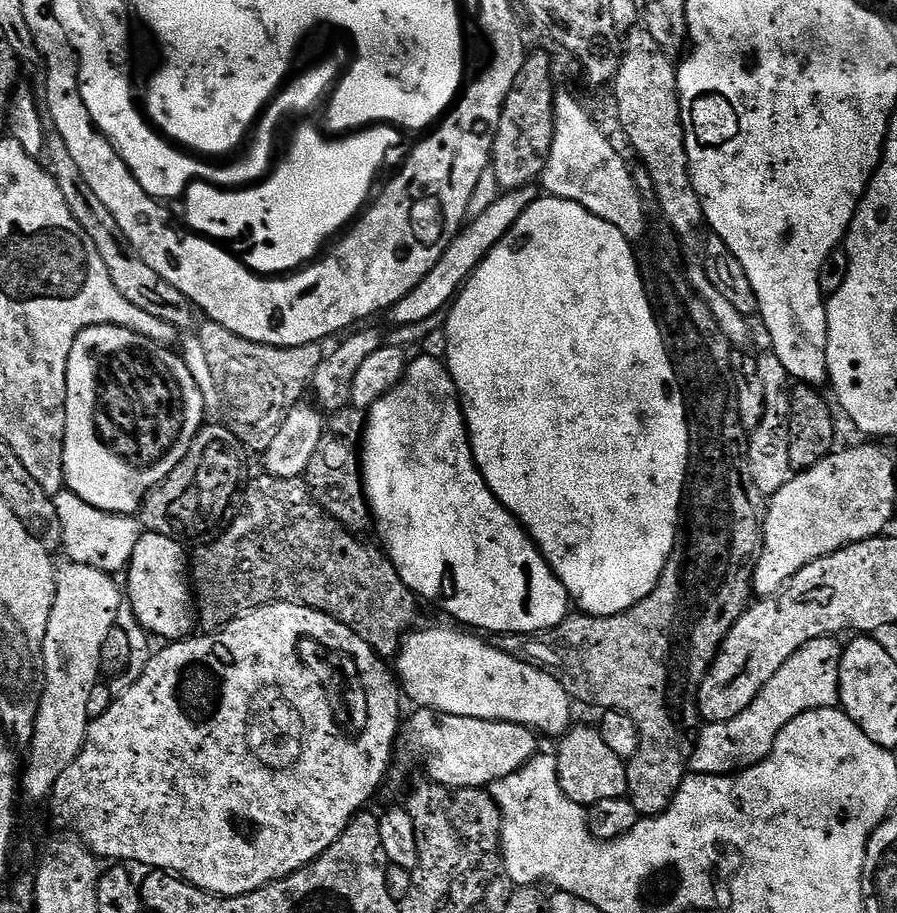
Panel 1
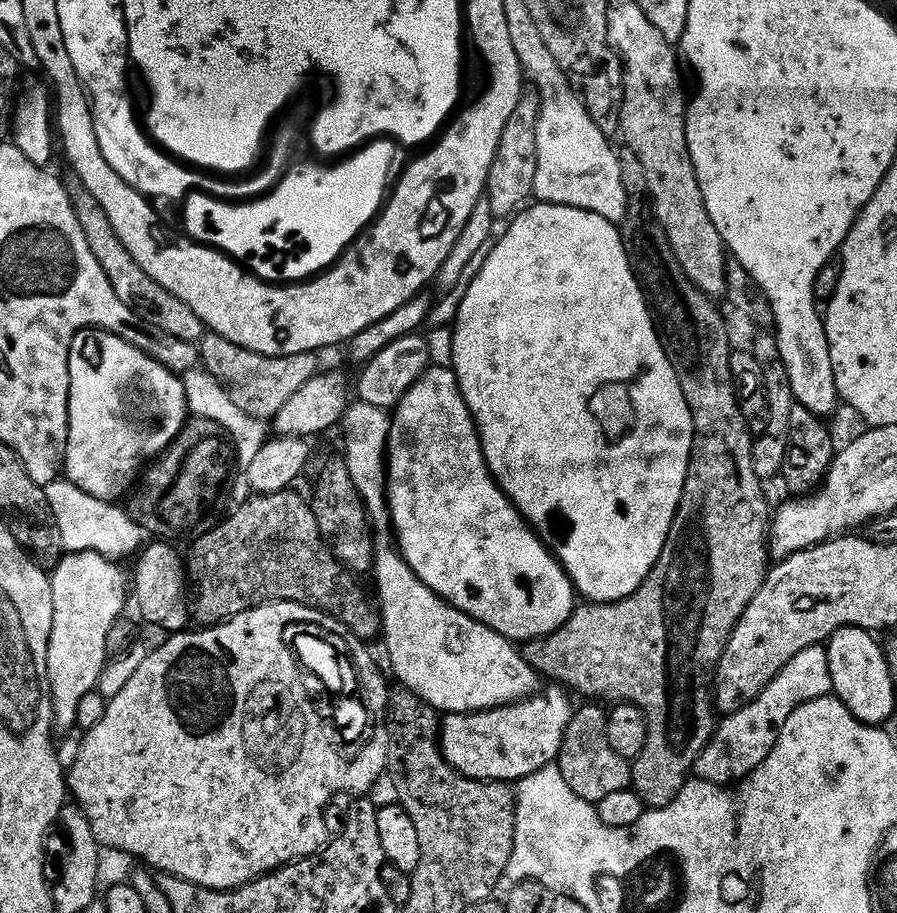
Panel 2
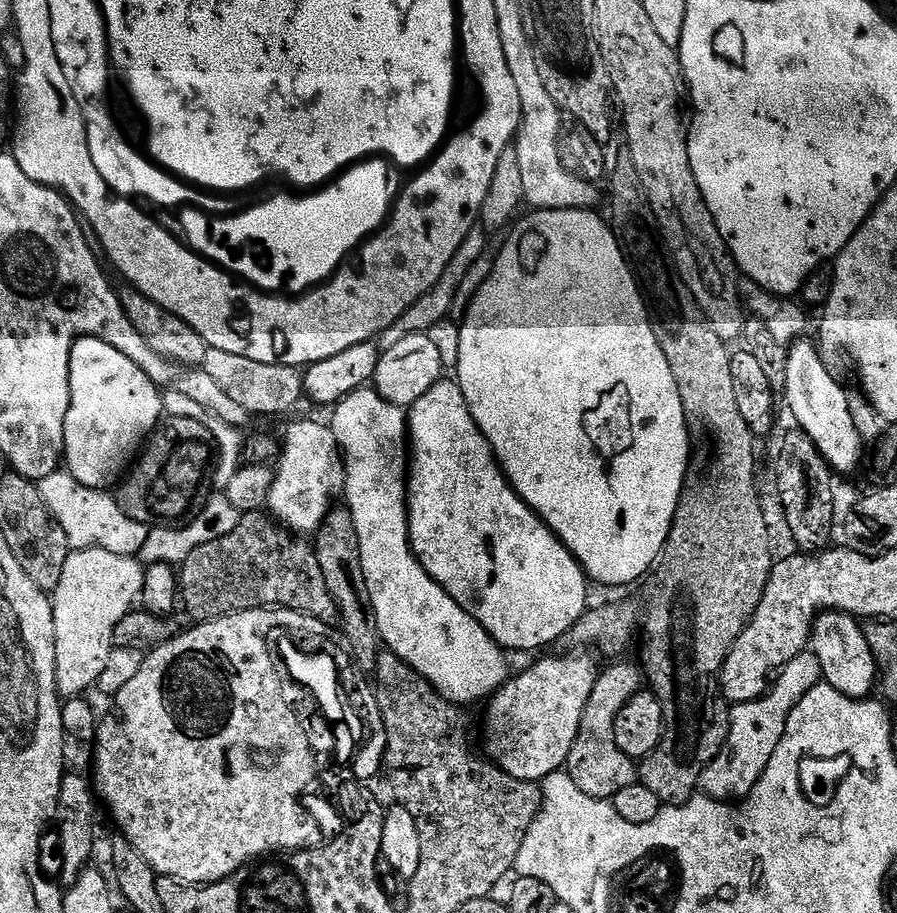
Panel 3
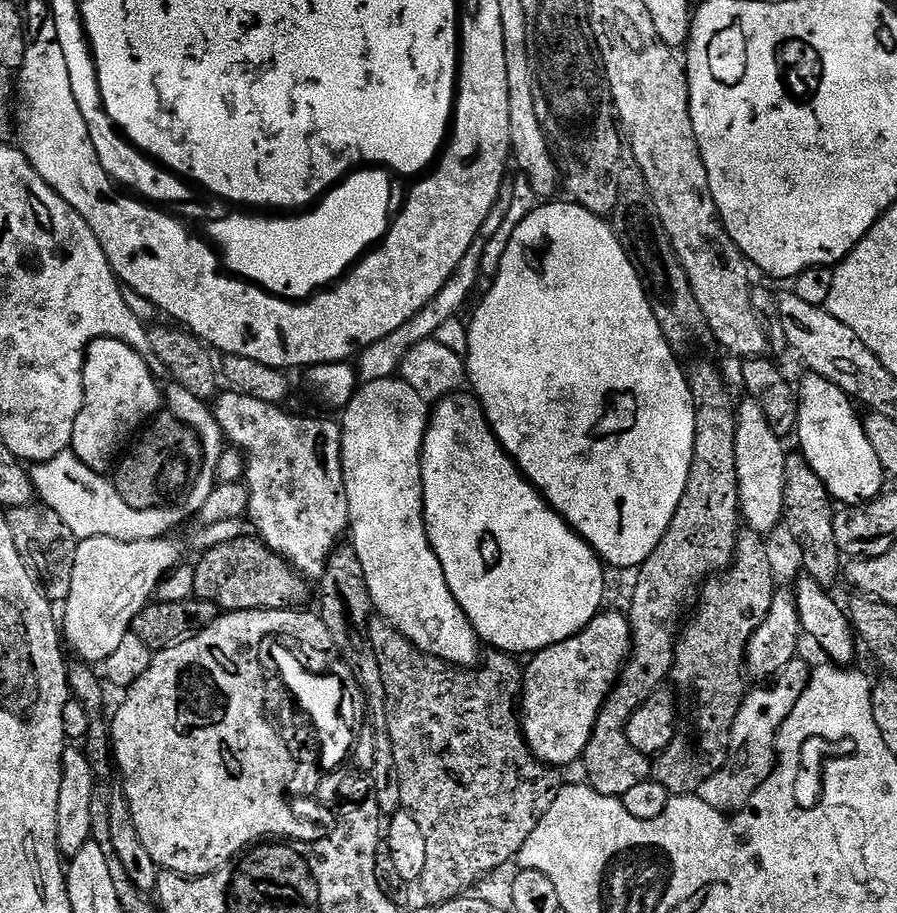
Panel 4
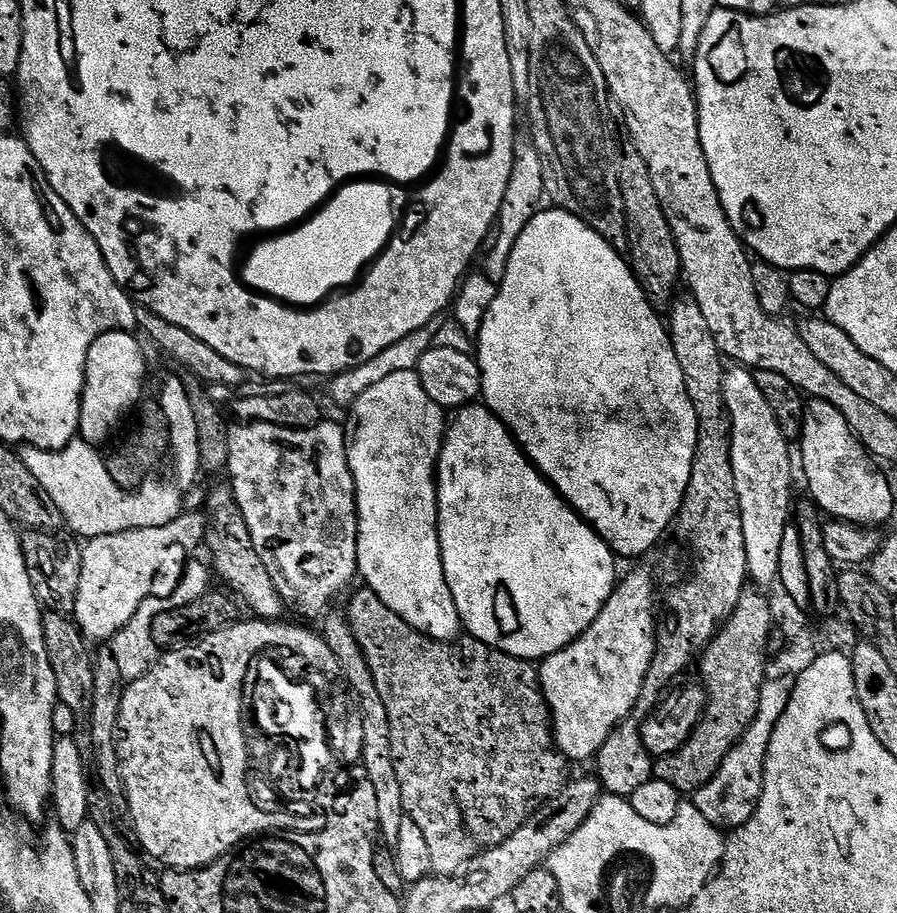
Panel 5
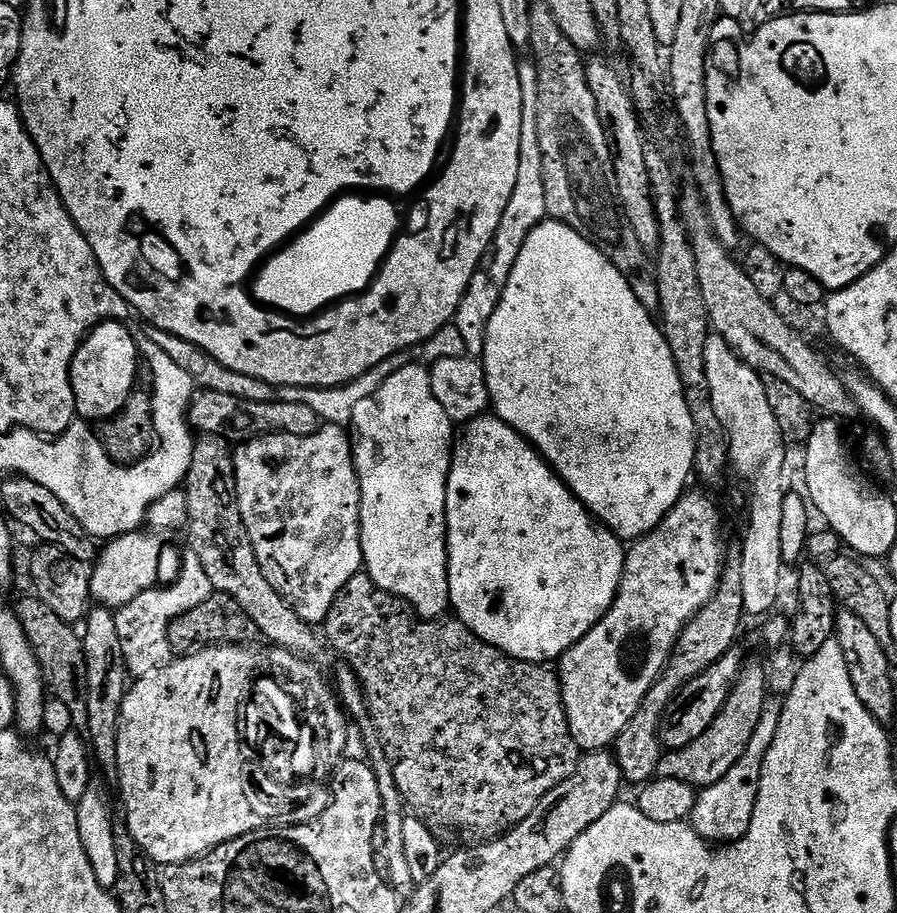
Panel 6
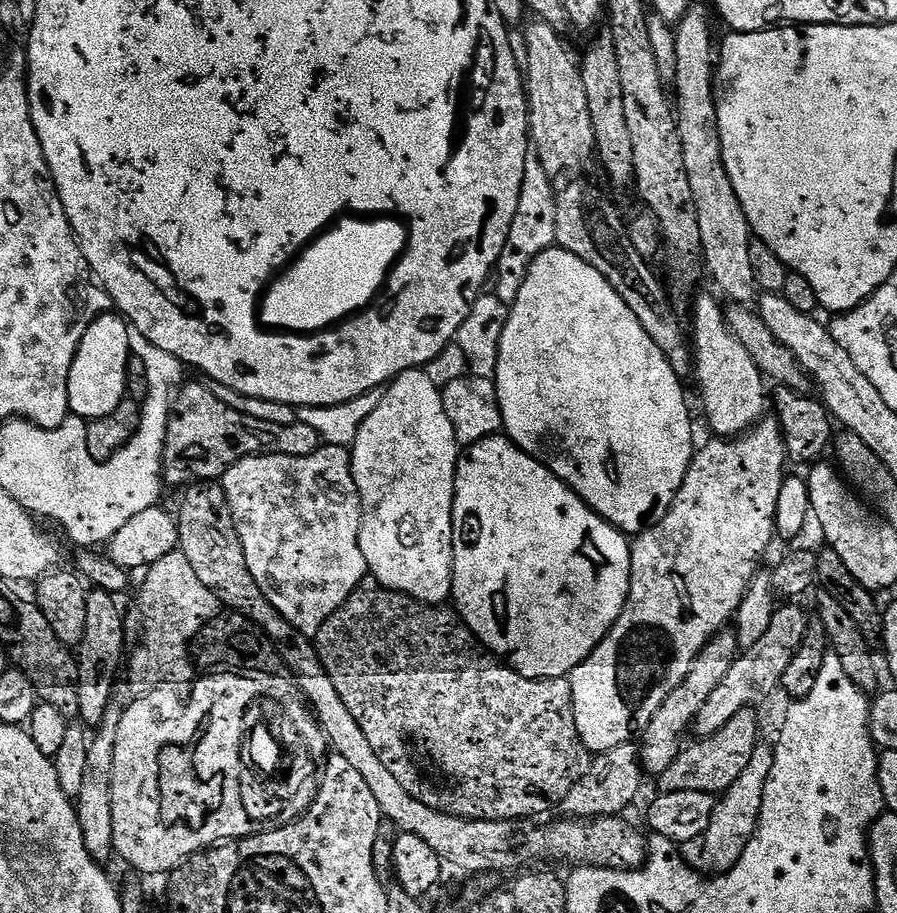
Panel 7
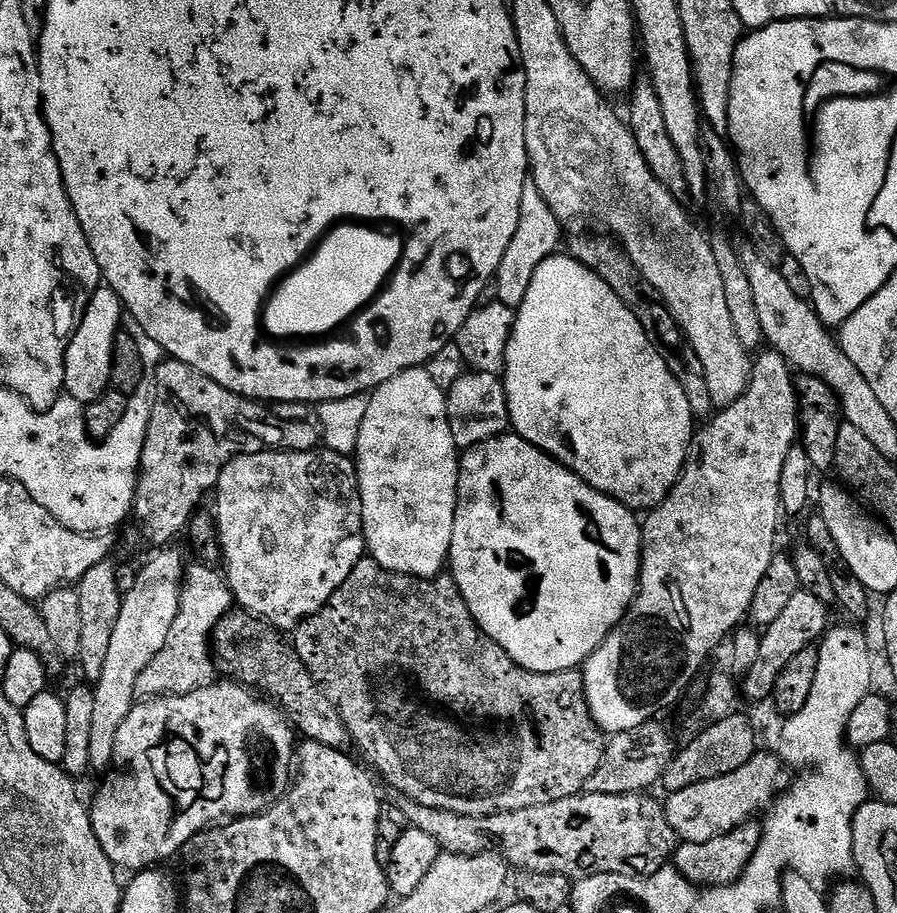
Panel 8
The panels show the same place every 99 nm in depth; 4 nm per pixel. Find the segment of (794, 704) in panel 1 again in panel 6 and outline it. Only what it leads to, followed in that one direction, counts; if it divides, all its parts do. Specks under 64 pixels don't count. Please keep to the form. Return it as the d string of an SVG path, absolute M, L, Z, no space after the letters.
M770 698L764 704L762 718L758 718L758 730L754 730L754 738L750 738L750 746L746 746L746 754L718 778L708 788L697 791L694 810L690 817L692 829L704 840L716 846L733 844L750 830L750 818L754 814L754 806L758 802L758 790L762 782L762 766L766 762L766 750L774 742L774 734L778 730L780 710L779 699Z

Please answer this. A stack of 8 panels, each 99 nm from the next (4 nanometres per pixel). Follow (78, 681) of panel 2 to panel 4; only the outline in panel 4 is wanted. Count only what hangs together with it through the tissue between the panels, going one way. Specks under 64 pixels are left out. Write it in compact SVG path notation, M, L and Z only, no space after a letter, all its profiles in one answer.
M86 538L76 545L74 554L74 574L70 578L70 594L63 601L64 616L62 612L62 636L67 647L77 652L83 663L93 666L103 665L122 638L130 635L130 629L136 615L153 599L154 593L161 580L160 572L172 564L172 561L181 563L180 548L172 540L161 538L158 540L119 540L118 538Z

